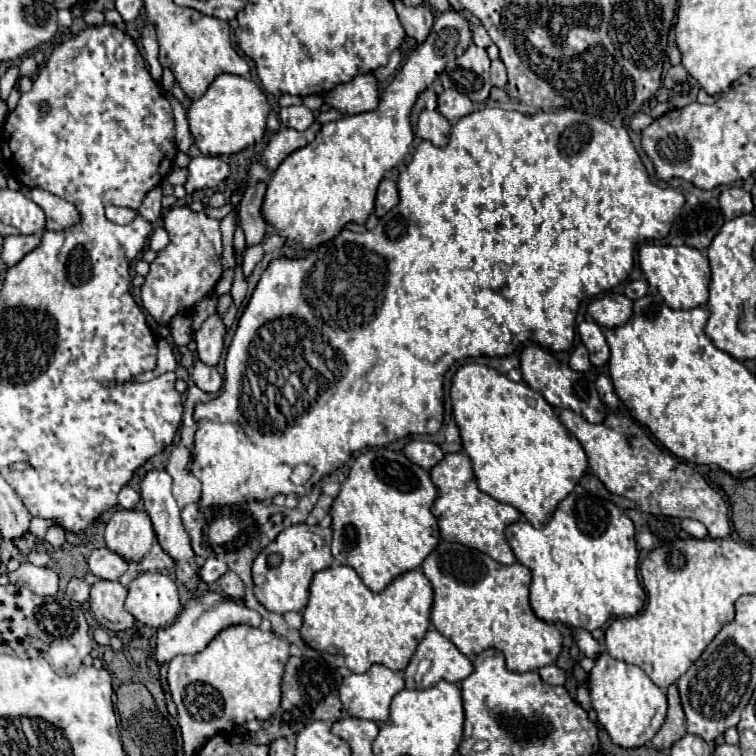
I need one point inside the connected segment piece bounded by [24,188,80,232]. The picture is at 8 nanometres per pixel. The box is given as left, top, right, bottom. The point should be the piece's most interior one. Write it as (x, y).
(60, 215)

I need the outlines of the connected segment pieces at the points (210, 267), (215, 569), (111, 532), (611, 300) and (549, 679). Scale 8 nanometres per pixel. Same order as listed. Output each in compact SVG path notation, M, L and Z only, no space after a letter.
M188 206L170 208L162 228L168 232L170 242L150 264L150 272L142 284L142 304L158 324L166 326L170 318L190 314L194 304L214 292L222 276L222 238L218 220L210 218L206 212L192 212Z
M208 558L202 568L200 568L200 578L206 582L206 584L212 584L212 582L218 582L220 576L228 570L226 562L222 560L216 560L216 558Z
M116 510L106 524L106 546L130 562L138 562L150 552L154 528L150 516L140 510Z
M606 294L588 306L588 314L604 328L622 326L632 314L632 300L624 294Z
M556 664L540 668L538 674L540 674L540 678L542 678L546 684L552 684L552 686L558 686L558 684L564 684L564 682L566 682L566 672L564 672L562 668L558 668Z

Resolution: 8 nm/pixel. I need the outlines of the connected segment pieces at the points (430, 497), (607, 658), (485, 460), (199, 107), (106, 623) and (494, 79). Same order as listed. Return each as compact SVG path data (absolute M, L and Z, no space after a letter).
M372 448L362 452L334 500L332 514L332 556L352 566L372 592L382 592L396 576L416 570L438 546L440 530L432 514L438 490L430 474L410 462L404 452Z
M602 652L596 658L588 688L600 726L610 734L612 742L622 748L638 748L648 744L666 718L666 696L662 690L644 674L642 668L614 660L608 652Z
M482 364L460 366L452 378L450 398L454 418L460 428L462 446L472 458L478 488L520 510L534 528L542 528L550 520L558 502L562 502L562 498L576 488L578 480L588 468L588 458L580 442L566 430L556 410L542 398L542 394L532 390L526 382L512 382L494 368Z
M220 74L210 84L206 94L200 100L192 102L188 110L188 124L194 144L204 156L222 156L236 154L258 142L266 132L268 114L270 104L264 90L256 82L234 74Z
M98 580L92 586L90 610L102 628L112 632L132 628L134 618L124 608L126 596L128 596L128 588L124 588L120 582Z
M494 60L492 62L492 68L490 68L490 82L494 88L504 88L506 86L506 68L500 60Z

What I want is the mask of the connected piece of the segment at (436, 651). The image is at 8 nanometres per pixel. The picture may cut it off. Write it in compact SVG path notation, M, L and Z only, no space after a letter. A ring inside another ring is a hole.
M430 628L426 632L426 636L422 638L416 654L412 656L410 666L404 670L404 676L406 676L408 686L414 686L414 688L430 688L438 680L448 680L448 682L458 684L458 682L466 680L472 672L474 672L474 666L472 666L470 658L464 656L438 630ZM414 674L416 674L416 681L420 680L420 684L414 682Z

